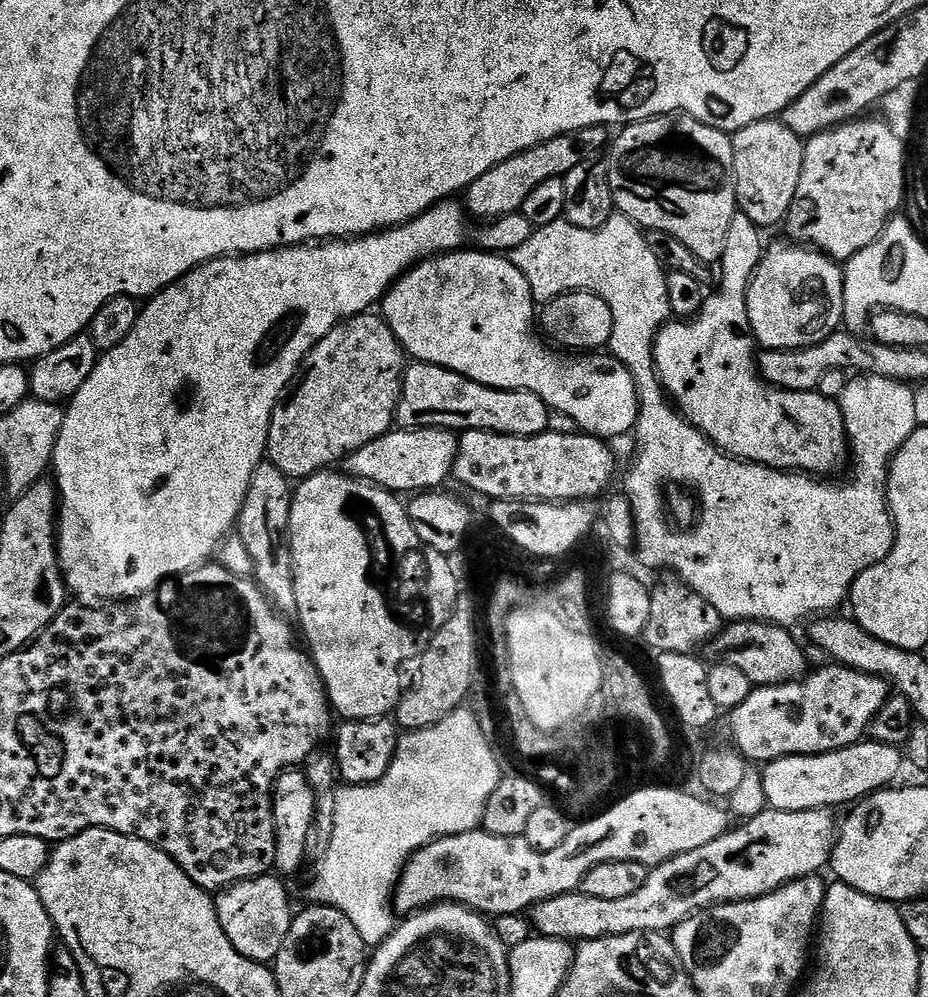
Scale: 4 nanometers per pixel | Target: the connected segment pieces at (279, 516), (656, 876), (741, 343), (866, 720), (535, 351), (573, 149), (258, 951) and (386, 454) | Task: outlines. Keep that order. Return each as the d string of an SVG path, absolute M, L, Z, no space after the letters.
M260 464L250 478L250 490L240 511L238 534L250 550L254 562L254 579L264 595L272 601L272 607L285 618L296 616L298 598L294 594L294 566L287 543L282 539L282 528L290 522L290 506L294 488L289 477L282 474L273 464Z
M767 807L754 818L729 827L714 842L706 842L698 850L690 850L686 854L678 854L658 867L649 871L646 882L634 890L634 894L626 894L626 898L594 898L582 890L567 892L558 898L543 900L530 909L532 927L541 936L549 936L555 940L579 942L621 936L643 932L671 933L682 921L715 904L728 904L731 900L753 900L759 896L770 894L782 886L807 876L814 876L829 867L832 859L832 848L838 835L838 820L827 808L802 810L791 813L790 810L780 810Z
M737 211L736 216L730 222L730 234L726 234L726 250L724 256L718 261L720 268L720 289L716 293L709 295L700 307L700 315L695 318L685 319L683 322L669 322L661 328L656 335L656 373L660 376L660 382L664 386L665 392L674 401L675 407L681 416L693 424L695 428L704 433L721 452L729 453L738 460L747 460L749 464L764 464L768 468L779 468L781 470L799 470L804 474L815 474L817 477L827 477L827 472L836 472L843 464L847 465L850 460L850 449L848 447L848 435L844 429L844 415L840 412L839 403L830 397L824 397L822 393L815 392L795 392L794 390L782 390L775 388L772 384L767 384L763 380L758 367L758 345L756 337L752 335L750 318L748 317L748 284L756 274L756 268L764 259L766 243L762 237L762 230L746 214Z
M832 662L827 667L809 671L799 682L753 687L750 698L746 698L742 706L731 709L730 744L749 762L838 751L865 739L872 720L889 695L890 685L883 677Z
M468 251L446 252L421 260L416 267L408 269L384 297L382 315L405 353L413 361L449 368L491 388L538 394L553 413L569 416L576 423L573 425L589 436L609 438L624 436L627 432L629 435L635 429L640 409L630 370L611 354L565 354L555 347L547 348L540 341L538 305L532 299L530 282L526 282L522 270L503 255Z
M602 124L593 128L583 128L577 132L571 132L569 136L550 138L550 142L542 142L522 154L514 154L514 158L506 158L506 162L498 162L498 166L494 166L494 170L486 170L486 174L482 174L482 178L478 178L478 182L474 182L466 190L466 197L468 196L468 200L466 199L467 211L475 219L477 216L478 219L484 220L480 222L495 222L501 220L503 216L517 215L522 202L526 202L526 198L537 186L542 186L542 182L550 182L550 178L563 178L566 174L570 174L570 170L574 170L574 166L599 157L601 155L599 152L603 153L609 147L610 136L608 140L608 132L609 129Z
M269 874L253 880L243 880L223 889L215 897L218 922L222 930L226 930L226 938L230 938L238 954L259 964L275 961L292 925L294 907L288 901L288 892L279 879L283 880L279 875Z
M414 428L393 430L382 438L351 452L346 461L348 475L368 480L379 488L397 494L419 494L441 487L444 479L453 475L452 467L460 441L457 433L446 428Z

